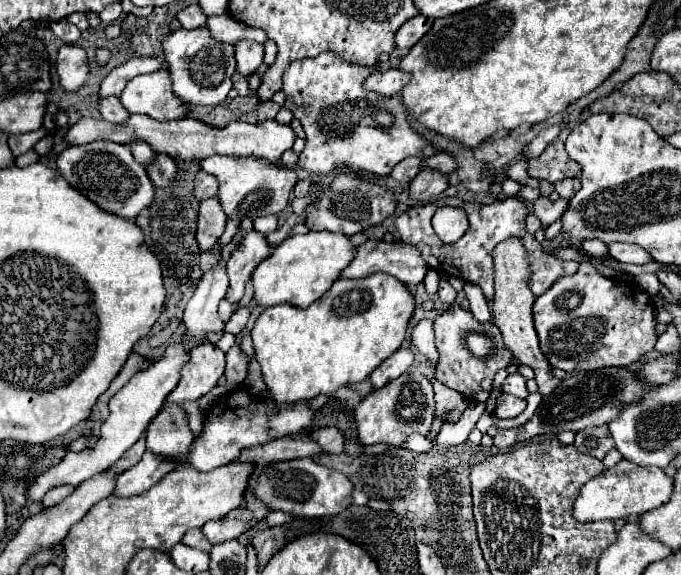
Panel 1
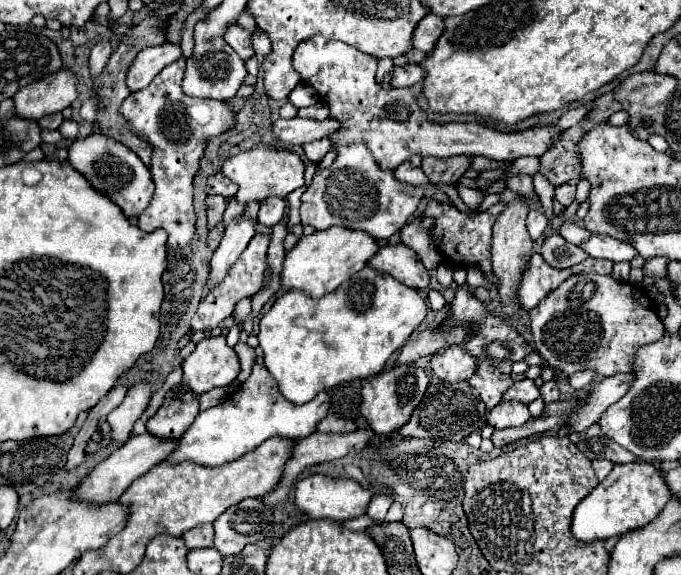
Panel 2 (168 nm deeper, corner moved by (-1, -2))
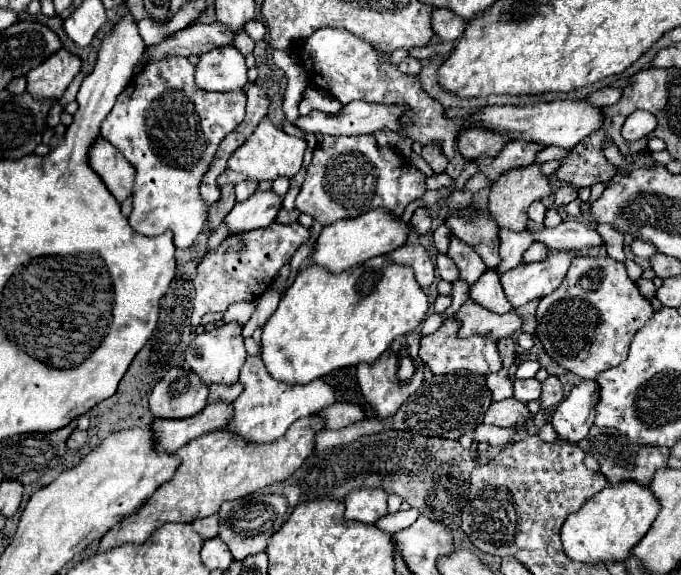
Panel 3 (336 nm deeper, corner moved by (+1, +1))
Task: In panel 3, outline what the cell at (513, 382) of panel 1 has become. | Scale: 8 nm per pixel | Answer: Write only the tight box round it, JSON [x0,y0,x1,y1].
[513,378,541,404]

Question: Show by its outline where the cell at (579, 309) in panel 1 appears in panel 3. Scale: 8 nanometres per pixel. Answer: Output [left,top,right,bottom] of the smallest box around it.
[537,256,653,380]

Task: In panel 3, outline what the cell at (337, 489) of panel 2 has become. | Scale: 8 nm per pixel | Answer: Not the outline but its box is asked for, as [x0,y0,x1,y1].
[343,488,387,524]

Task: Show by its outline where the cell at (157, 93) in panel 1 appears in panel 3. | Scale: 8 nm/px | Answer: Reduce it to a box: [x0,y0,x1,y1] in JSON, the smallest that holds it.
[101,58,245,248]

